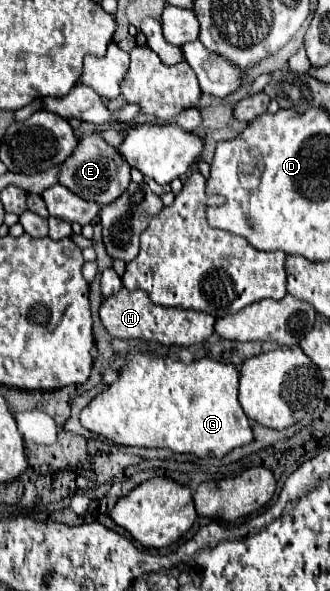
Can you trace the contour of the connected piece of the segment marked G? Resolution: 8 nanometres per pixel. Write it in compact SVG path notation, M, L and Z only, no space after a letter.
M129 351L115 383L81 411L81 425L117 445L167 447L197 457L223 457L253 439L251 423L237 401L239 371L213 359L189 365L149 351Z

